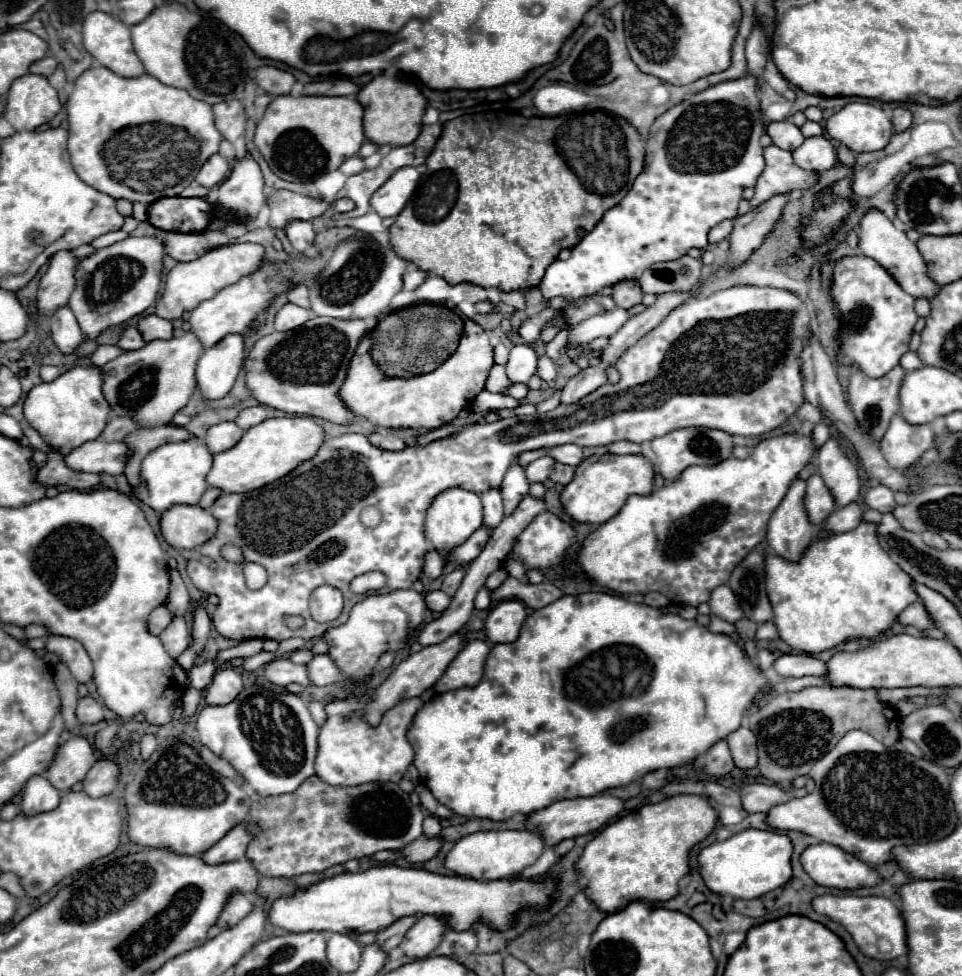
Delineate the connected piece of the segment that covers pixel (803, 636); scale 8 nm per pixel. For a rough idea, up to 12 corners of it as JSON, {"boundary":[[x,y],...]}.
{"boundary":[[876,524],[766,556],[778,636],[872,640],[920,598]]}

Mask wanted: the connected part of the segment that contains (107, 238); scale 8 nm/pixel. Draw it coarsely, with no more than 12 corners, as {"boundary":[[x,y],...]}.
{"boundary":[[122,230],[108,232],[90,242],[92,248],[106,248],[124,240]]}

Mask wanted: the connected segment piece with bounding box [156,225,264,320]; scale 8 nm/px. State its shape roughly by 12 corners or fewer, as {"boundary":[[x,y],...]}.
{"boundary":[[231,243],[178,262],[156,316],[176,320],[264,264],[264,246]]}

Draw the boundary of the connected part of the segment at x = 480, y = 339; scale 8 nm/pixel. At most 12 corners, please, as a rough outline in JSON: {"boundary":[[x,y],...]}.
{"boundary":[[476,322],[442,366],[386,376],[352,358],[340,390],[382,428],[440,428],[484,390],[494,348]]}

